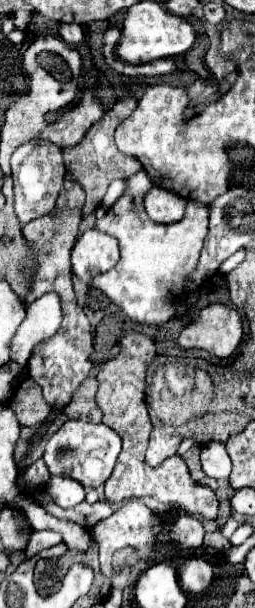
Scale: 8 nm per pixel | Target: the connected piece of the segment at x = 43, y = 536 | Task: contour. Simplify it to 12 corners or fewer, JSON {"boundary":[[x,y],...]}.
{"boundary":[[52,530],[34,532],[26,558],[56,546],[60,534]]}

